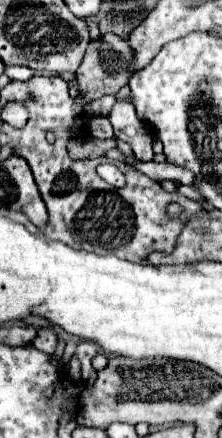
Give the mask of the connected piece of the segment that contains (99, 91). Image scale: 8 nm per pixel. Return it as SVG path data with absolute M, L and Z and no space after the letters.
M105 34L99 40L93 40L87 46L87 52L85 52L85 58L83 58L79 70L75 72L79 92L89 100L97 100L105 94L117 94L127 84L127 78L129 78L127 68L131 62L133 62L133 52L131 52L127 40L123 40L115 34Z

